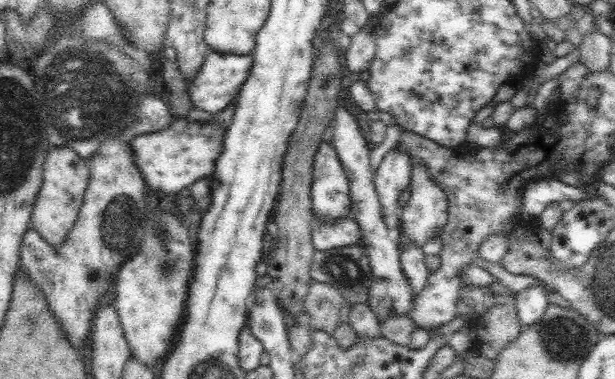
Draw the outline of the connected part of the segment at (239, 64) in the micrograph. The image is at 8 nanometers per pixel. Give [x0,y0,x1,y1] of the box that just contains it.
[188,52,252,114]

